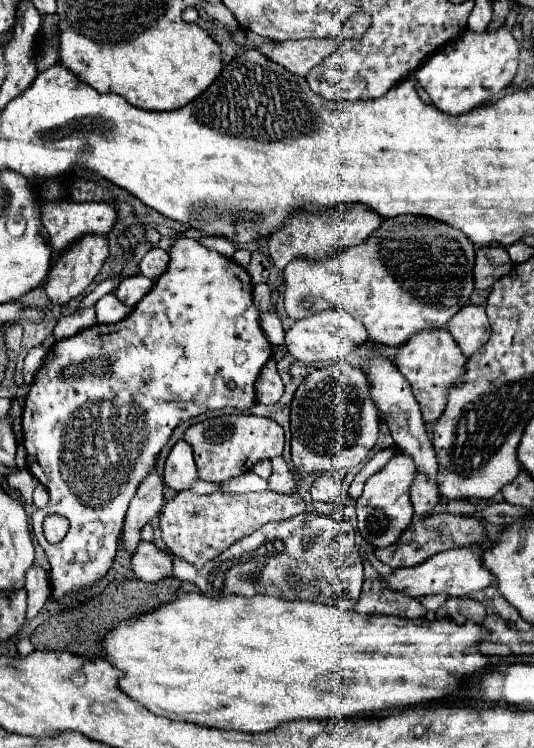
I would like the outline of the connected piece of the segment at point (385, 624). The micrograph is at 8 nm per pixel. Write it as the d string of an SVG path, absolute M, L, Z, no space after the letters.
M187 592L187 594L177 594L175 600L157 606L151 612L143 612L131 620L121 620L113 630L109 630L101 644L103 658L117 670L123 672L123 676L117 680L117 686L123 694L129 698L141 702L145 708L151 712L157 712L161 716L167 716L171 720L181 720L181 722L191 722L199 726L209 726L209 728L221 728L221 730L241 730L241 732L267 732L275 728L281 722L287 720L299 720L299 718L343 718L343 716L355 716L361 712L377 712L377 710L389 710L389 708L407 708L415 706L421 702L437 700L447 696L451 690L459 688L463 680L469 680L477 670L481 670L487 664L487 656L483 656L477 648L477 644L485 638L487 630L479 624L455 624L451 620L403 620L397 616L387 616L387 614L377 614L377 616L367 616L367 614L357 614L355 610L341 610L339 606L325 606L325 604L315 604L307 600L283 600L275 596L239 596L239 594L229 594L221 598L211 598L201 592Z

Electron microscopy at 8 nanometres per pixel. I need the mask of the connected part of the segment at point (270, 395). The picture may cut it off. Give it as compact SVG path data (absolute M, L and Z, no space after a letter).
M273 358L263 366L255 384L255 394L257 394L257 402L261 404L277 404L281 400L283 382L281 382L281 376L277 372Z

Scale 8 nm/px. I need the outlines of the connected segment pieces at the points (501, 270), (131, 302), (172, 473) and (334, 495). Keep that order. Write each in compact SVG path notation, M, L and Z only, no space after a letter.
M481 246L475 250L475 270L473 270L473 282L475 288L487 290L499 280L499 276L505 276L511 272L513 264L507 256L507 250L501 246Z
M135 274L135 276L131 276L131 278L125 278L121 284L119 284L119 288L115 290L115 294L117 294L117 298L125 304L125 306L135 306L149 290L151 290L151 286L153 286L153 280L149 280L149 278L145 278L143 274Z
M179 440L165 462L163 468L163 480L169 488L173 488L175 492L187 490L191 482L197 480L197 468L193 462L193 450L185 440Z
M317 474L311 484L311 498L321 502L339 502L341 500L341 484L331 474Z

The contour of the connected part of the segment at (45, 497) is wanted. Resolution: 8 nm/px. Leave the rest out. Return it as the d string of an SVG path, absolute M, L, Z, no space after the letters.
M37 484L37 486L35 486L35 490L33 490L33 504L35 504L37 508L45 508L45 506L47 506L47 502L49 502L49 494L47 494L45 486Z

